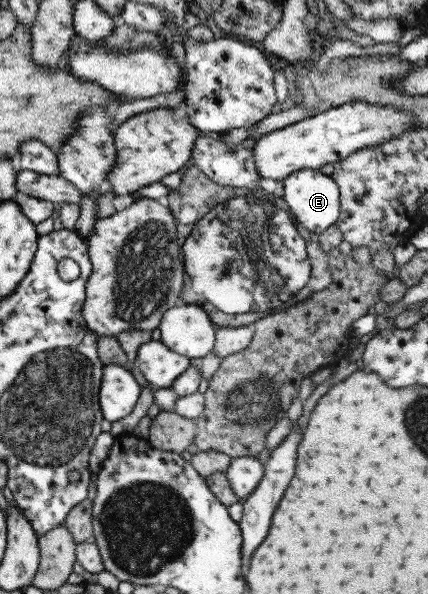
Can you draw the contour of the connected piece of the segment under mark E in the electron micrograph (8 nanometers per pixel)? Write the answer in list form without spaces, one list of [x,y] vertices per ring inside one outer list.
[[[304,169],[291,173],[284,181],[283,200],[295,218],[311,232],[320,233],[336,224],[340,215],[340,190],[337,183],[317,169]]]

